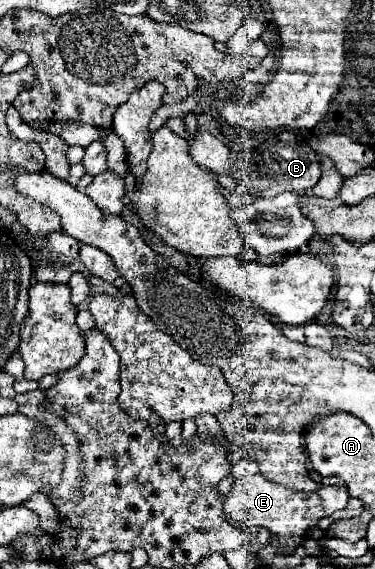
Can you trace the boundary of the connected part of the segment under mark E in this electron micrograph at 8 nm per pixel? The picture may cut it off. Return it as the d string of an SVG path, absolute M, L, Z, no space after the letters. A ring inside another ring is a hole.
M261 472L253 476L243 476L233 482L231 492L225 500L225 512L245 528L267 528L279 540L279 546L295 548L305 542L305 530L317 526L317 520L343 510L349 502L349 492L345 486L321 486L315 492L293 490L289 486L267 480ZM229 504L229 510L227 510Z

